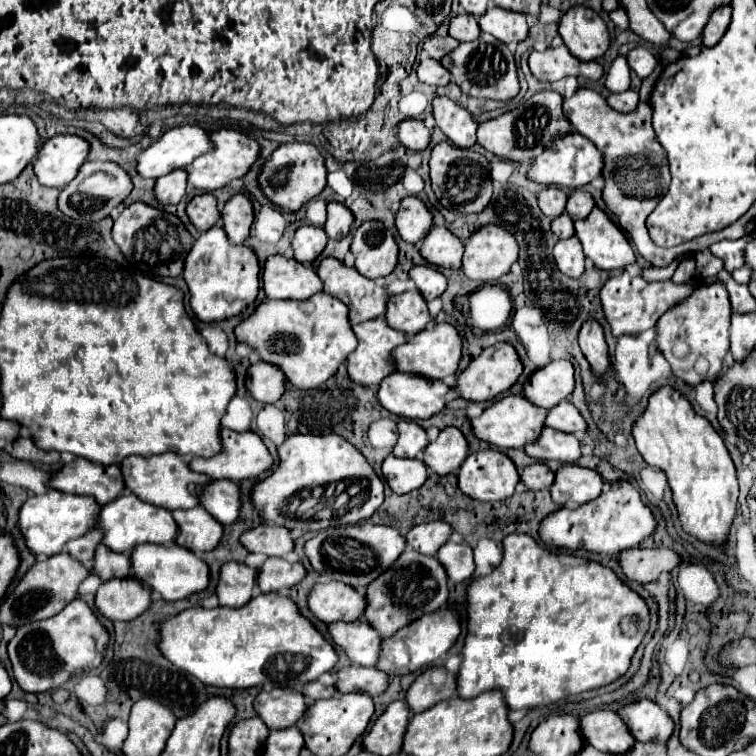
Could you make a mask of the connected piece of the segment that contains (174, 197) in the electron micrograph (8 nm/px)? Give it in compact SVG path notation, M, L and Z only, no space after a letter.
M177 169L159 177L155 181L153 193L161 205L177 205L187 193L187 173L183 169Z

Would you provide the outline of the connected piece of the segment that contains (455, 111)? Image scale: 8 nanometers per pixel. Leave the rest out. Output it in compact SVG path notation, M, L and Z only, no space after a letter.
M449 97L433 99L433 117L437 127L445 133L445 137L459 149L469 149L475 145L477 123L469 117L467 109Z

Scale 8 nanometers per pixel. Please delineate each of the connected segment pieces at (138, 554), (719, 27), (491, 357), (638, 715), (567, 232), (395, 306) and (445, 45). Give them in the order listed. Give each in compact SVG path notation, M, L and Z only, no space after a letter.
M143 543L131 549L129 561L131 561L131 575L149 585L151 591L157 591L165 601L185 599L187 595L199 593L209 585L209 567L195 553L179 545L165 547L165 545Z
M721 5L713 11L709 23L705 25L705 31L703 31L703 47L713 47L727 31L729 27L729 21L731 21L731 7L729 5Z
M495 343L493 347L483 349L481 355L471 359L467 369L459 373L453 389L459 389L459 393L461 393L459 397L465 401L477 401L477 403L491 401L491 399L495 399L495 395L511 389L511 385L519 379L521 371L523 371L523 365L519 361L517 351L509 343Z
M649 699L633 701L619 709L617 715L625 721L635 741L665 743L673 733L673 719L655 701Z
M567 213L555 217L551 229L553 229L553 233L555 233L559 239L569 239L569 237L575 233L575 229L573 229L573 219L567 217Z
M417 289L389 297L385 319L393 329L403 331L407 335L415 335L423 331L431 321L427 313L427 303Z
M429 37L425 43L423 43L423 51L431 57L431 59L441 59L443 55L447 55L449 51L453 51L455 47L459 45L459 41L455 41L453 37Z

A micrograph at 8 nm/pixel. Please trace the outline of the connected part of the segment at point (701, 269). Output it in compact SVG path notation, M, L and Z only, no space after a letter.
M709 248L696 252L696 276L700 279L713 277L724 268L723 260L715 257Z

